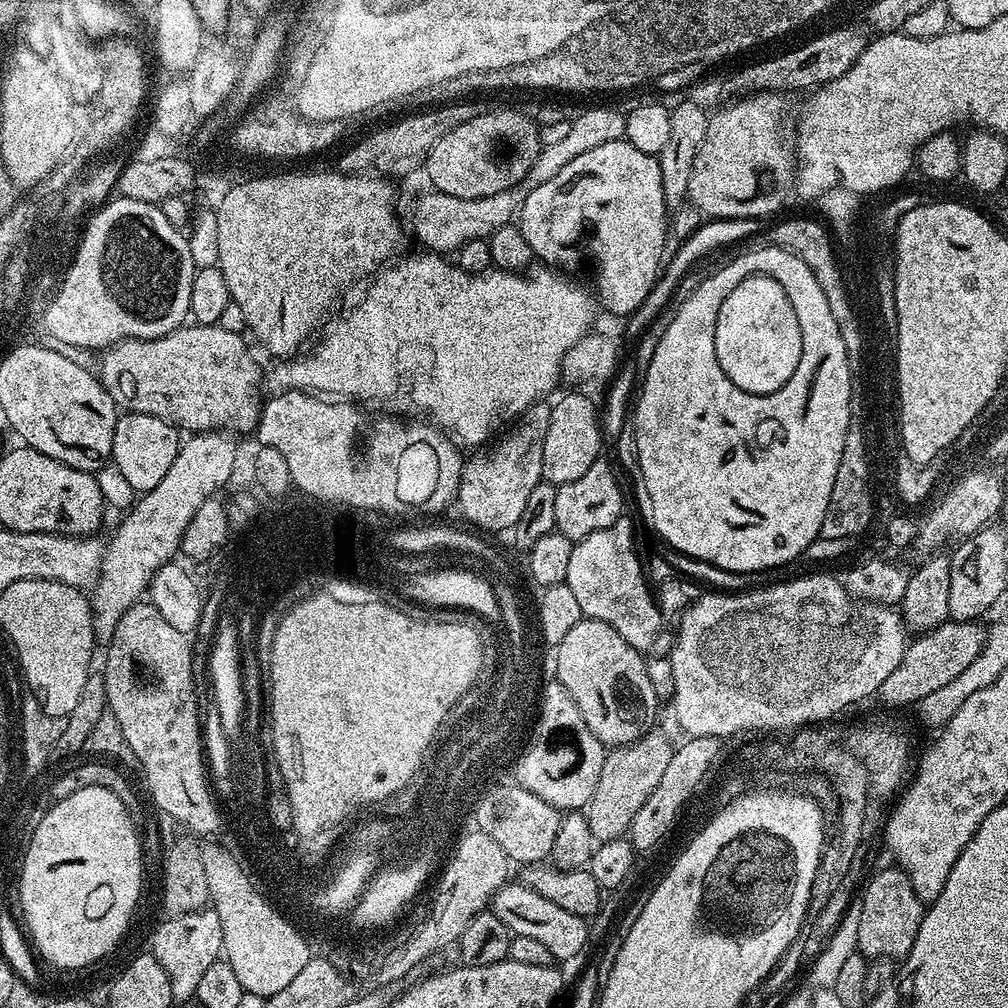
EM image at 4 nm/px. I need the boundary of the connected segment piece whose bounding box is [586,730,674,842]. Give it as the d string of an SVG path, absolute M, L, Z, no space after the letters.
M652 730L641 740L617 747L605 755L598 786L586 805L590 830L597 842L621 839L631 829L634 814L642 810L642 802L646 802L646 798L654 794L654 786L662 782L673 751L674 744Z

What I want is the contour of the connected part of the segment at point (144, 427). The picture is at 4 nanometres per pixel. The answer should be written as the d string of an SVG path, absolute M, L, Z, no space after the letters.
M141 412L124 414L112 428L111 463L122 478L130 482L133 493L143 494L154 490L154 486L166 478L166 470L170 470L174 458L180 453L181 443L181 433L164 420Z

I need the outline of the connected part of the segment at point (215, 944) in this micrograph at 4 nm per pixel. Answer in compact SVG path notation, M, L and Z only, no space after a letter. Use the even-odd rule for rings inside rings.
M211 906L200 911L188 912L173 920L160 920L152 932L150 955L162 966L170 984L171 999L191 1001L196 995L196 987L206 974L206 969L214 961L221 959L224 951L222 923Z

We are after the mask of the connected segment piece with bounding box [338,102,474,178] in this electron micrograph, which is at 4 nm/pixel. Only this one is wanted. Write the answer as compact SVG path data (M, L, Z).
M448 102L443 106L436 106L433 112L420 112L417 116L408 116L405 120L400 120L397 124L392 124L389 128L380 128L373 136L365 138L361 144L356 144L338 164L339 171L349 174L375 174L381 178L393 178L392 176L404 176L407 172L419 169L424 161L428 159L428 152L435 144L449 132L451 128L457 128L463 120L469 120L474 115L474 108L468 104L458 104L460 102Z

